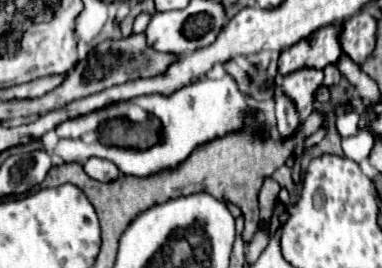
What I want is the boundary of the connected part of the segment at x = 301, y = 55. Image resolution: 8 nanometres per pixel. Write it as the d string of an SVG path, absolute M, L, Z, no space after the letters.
M330 24L306 40L282 50L278 60L278 70L282 74L290 74L300 68L326 68L328 64L336 64L342 56L342 24Z

